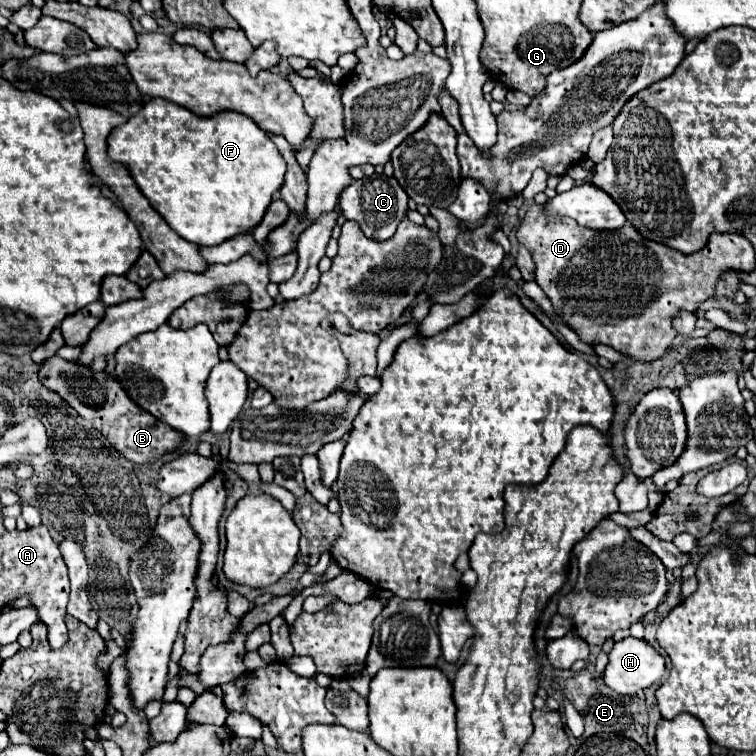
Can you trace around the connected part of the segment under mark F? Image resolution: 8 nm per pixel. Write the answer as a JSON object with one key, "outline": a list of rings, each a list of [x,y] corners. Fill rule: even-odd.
{"outline":[[[160,97],[142,103],[136,115],[130,115],[126,123],[110,131],[108,157],[114,163],[128,167],[130,177],[142,195],[180,237],[210,247],[254,229],[280,189],[286,171],[286,163],[276,145],[252,119],[248,119],[248,115],[238,111],[220,111],[210,117],[200,117]]]}

